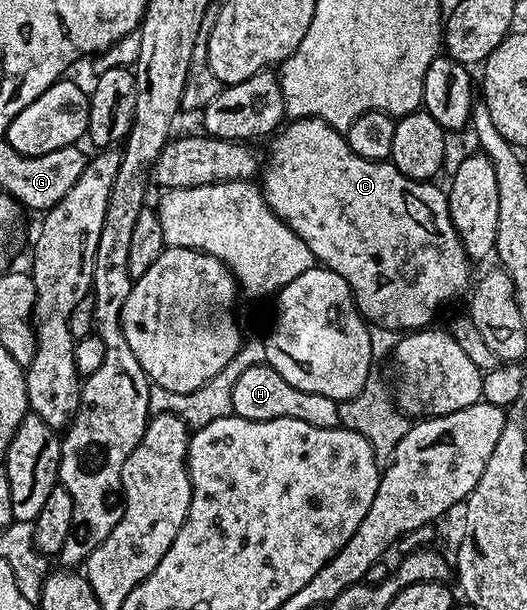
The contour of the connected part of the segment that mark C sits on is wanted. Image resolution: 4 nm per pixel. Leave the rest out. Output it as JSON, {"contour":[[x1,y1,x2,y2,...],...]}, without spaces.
{"contour":[[320,118,291,119,270,142,270,165,267,168,265,165,260,172,260,187,266,197,268,206,288,227,296,234,300,234,300,238,304,238,304,242,308,242,308,250,312,250,315,261,321,267,331,268,336,274,340,274,340,278,344,278,344,282,348,282,363,320,380,328,421,330,435,323,434,315,453,298,454,292,464,291,463,293,465,293,467,291,468,285,471,283,470,267,472,267,472,261,467,256,464,246,452,226,450,202,447,193,443,189,441,192,436,186,437,183,408,178,396,165,385,160,360,158,360,154,356,154,348,146,345,135,332,126,328,126,328,122,324,122]]}

